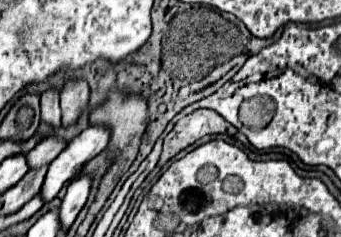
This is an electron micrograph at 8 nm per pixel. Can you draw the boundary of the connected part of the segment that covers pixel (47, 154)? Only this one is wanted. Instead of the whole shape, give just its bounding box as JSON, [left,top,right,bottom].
[26,137,64,169]

